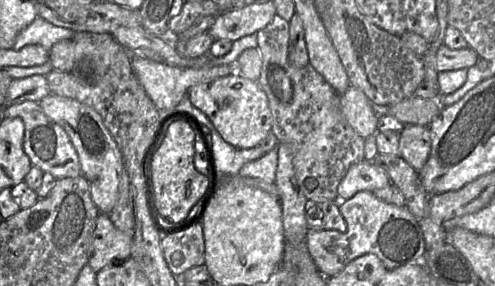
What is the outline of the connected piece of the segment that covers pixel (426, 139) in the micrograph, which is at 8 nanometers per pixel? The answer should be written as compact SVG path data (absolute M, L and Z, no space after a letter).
M407 124L399 132L399 155L417 172L425 165L431 151L429 126Z

